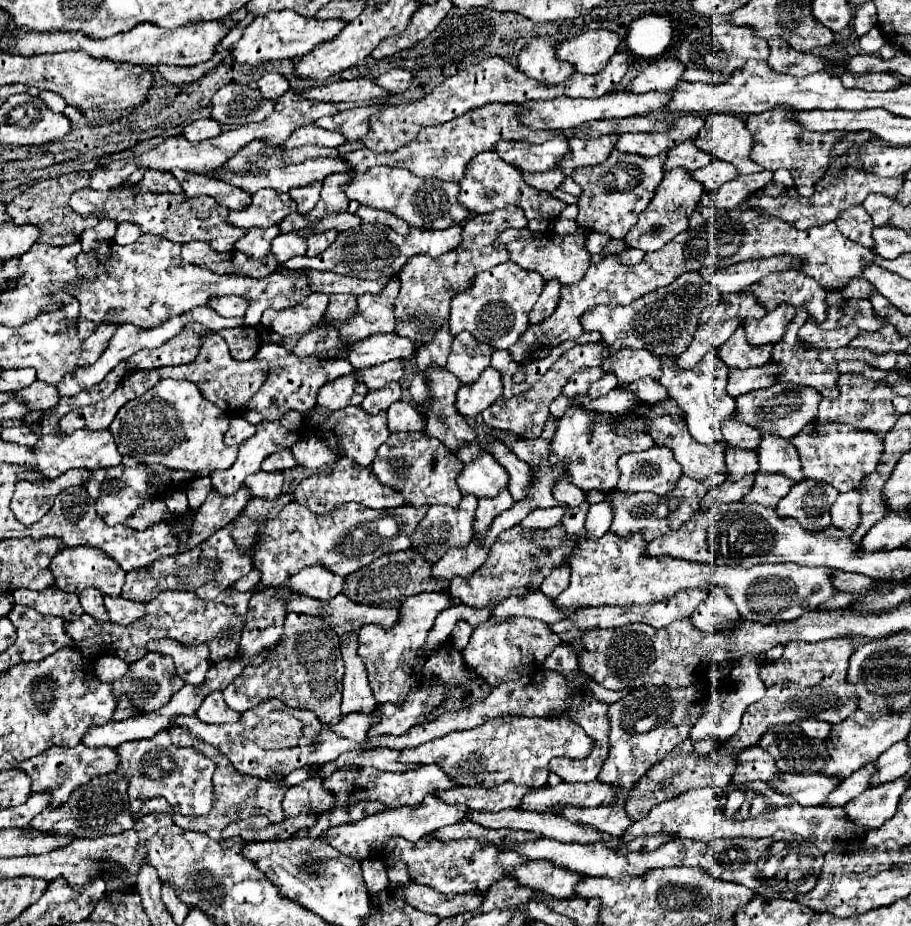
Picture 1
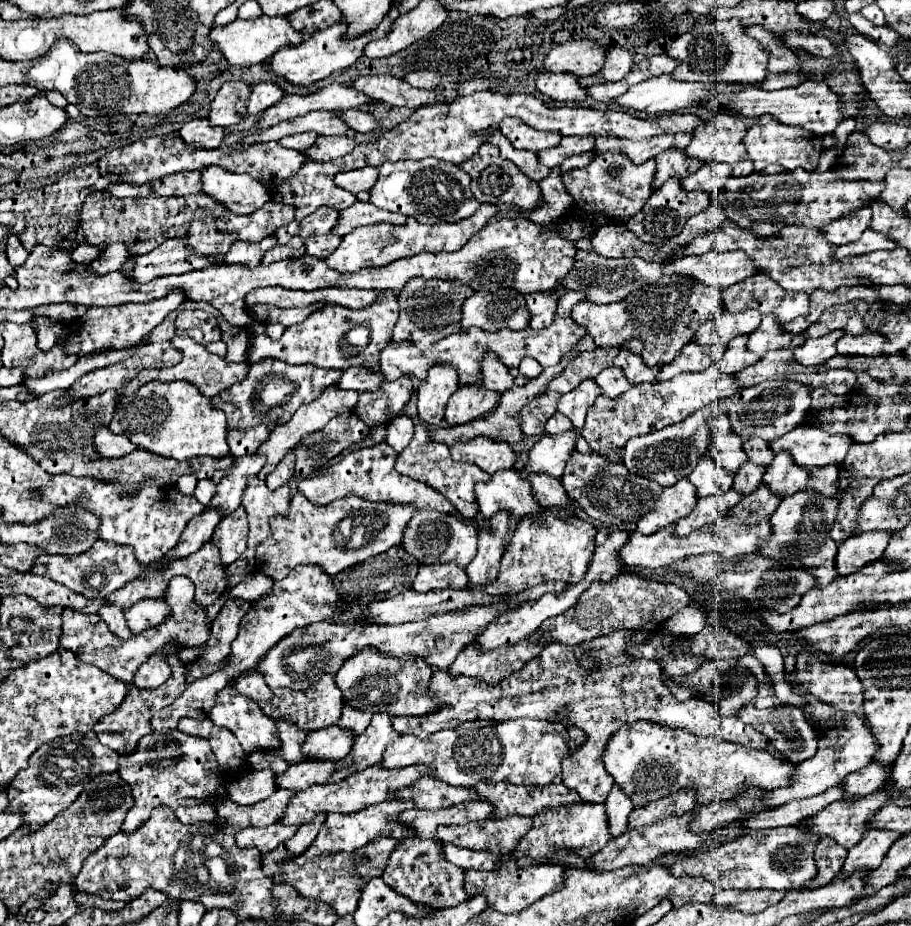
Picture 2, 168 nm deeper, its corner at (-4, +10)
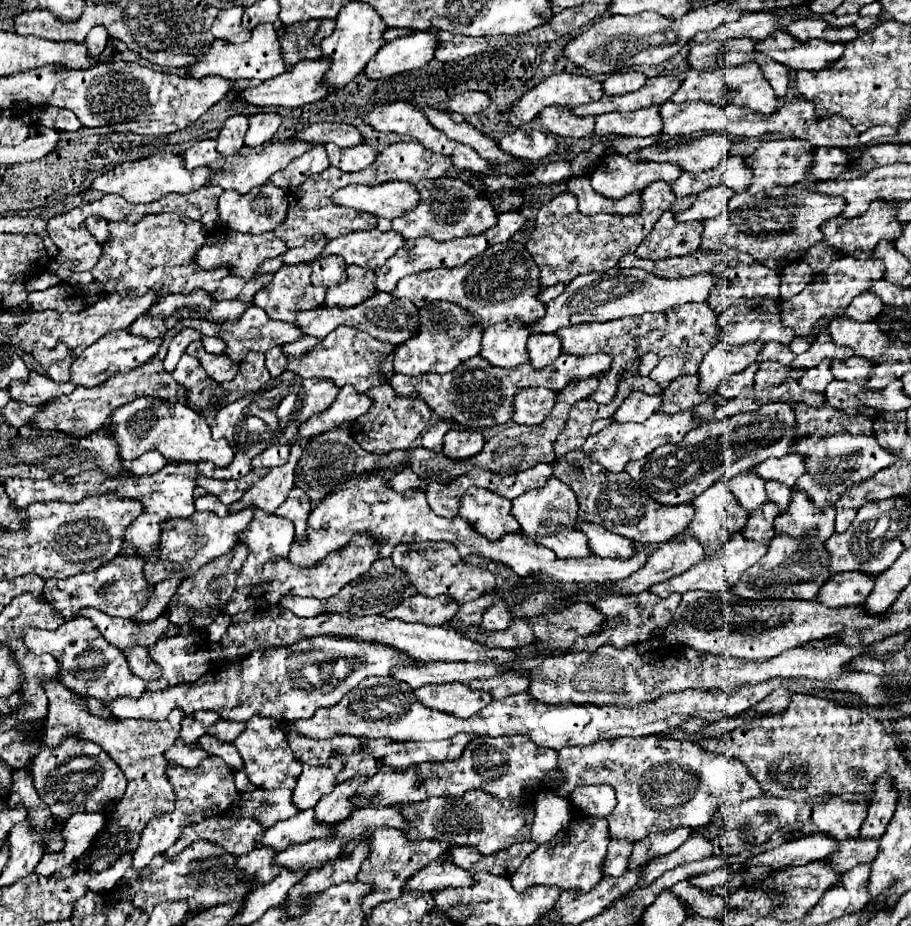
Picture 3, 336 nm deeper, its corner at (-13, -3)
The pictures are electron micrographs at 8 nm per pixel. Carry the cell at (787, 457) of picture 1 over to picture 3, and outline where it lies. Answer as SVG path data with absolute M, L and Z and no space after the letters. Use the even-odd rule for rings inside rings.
M791 488L789 508L775 518L775 530L779 534L803 536L807 532L817 536L821 542L825 542L833 534L833 524L835 524L835 508L815 506L807 498L807 494L799 492L797 488Z

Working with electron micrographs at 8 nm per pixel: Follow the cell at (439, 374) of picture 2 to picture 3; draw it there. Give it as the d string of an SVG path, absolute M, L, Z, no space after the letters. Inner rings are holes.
M441 418L437 424L433 424L433 426L425 432L425 436L423 436L423 440L421 440L421 446L423 446L423 448L429 448L429 450L433 450L433 452L439 452L441 446L443 446L443 436L451 430L453 424L455 424L455 422L449 420L449 418Z

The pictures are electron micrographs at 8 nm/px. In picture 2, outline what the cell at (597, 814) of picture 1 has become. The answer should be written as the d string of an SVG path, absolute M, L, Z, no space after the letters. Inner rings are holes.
M572 803L572 805L562 805L558 809L546 809L544 813L536 815L532 829L518 841L514 855L516 857L526 855L530 859L550 861L558 849L566 849L566 851L578 851L578 855L586 855L586 859L590 859L610 839L612 837L608 831L608 819L606 819L606 807L604 805Z

